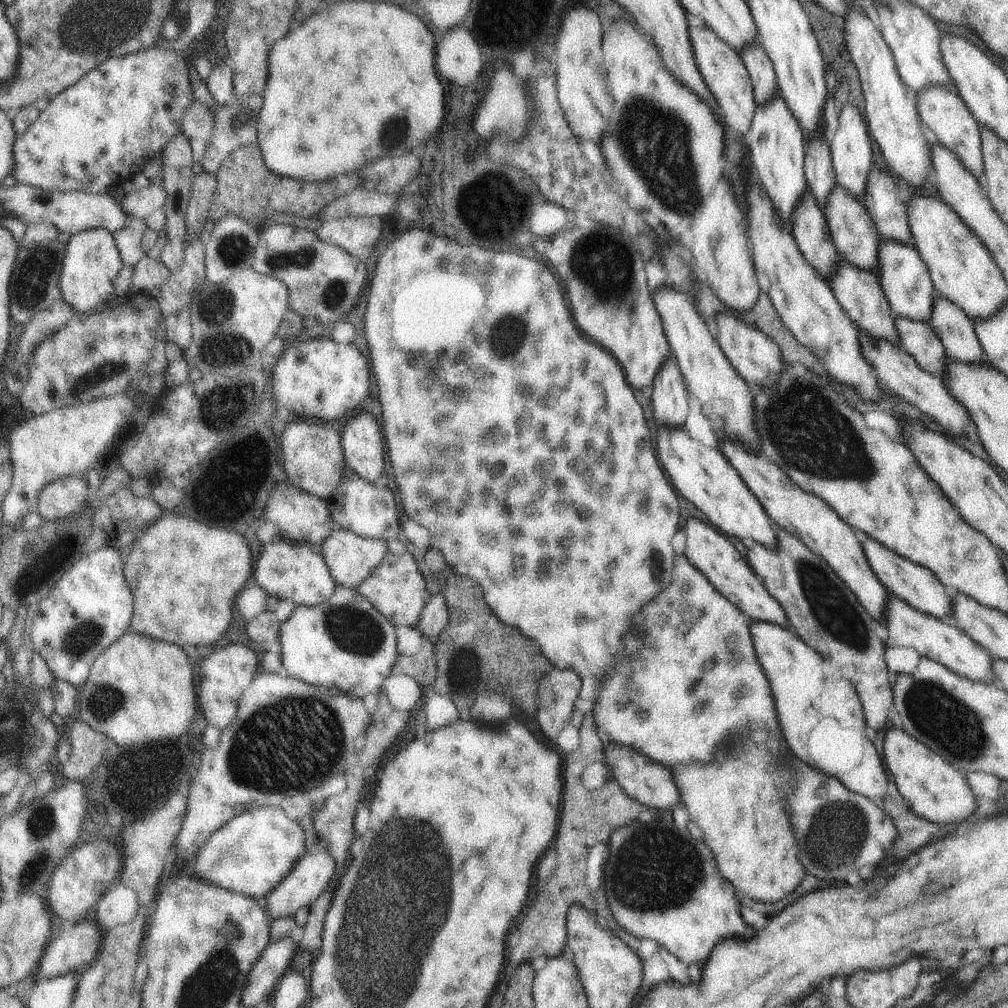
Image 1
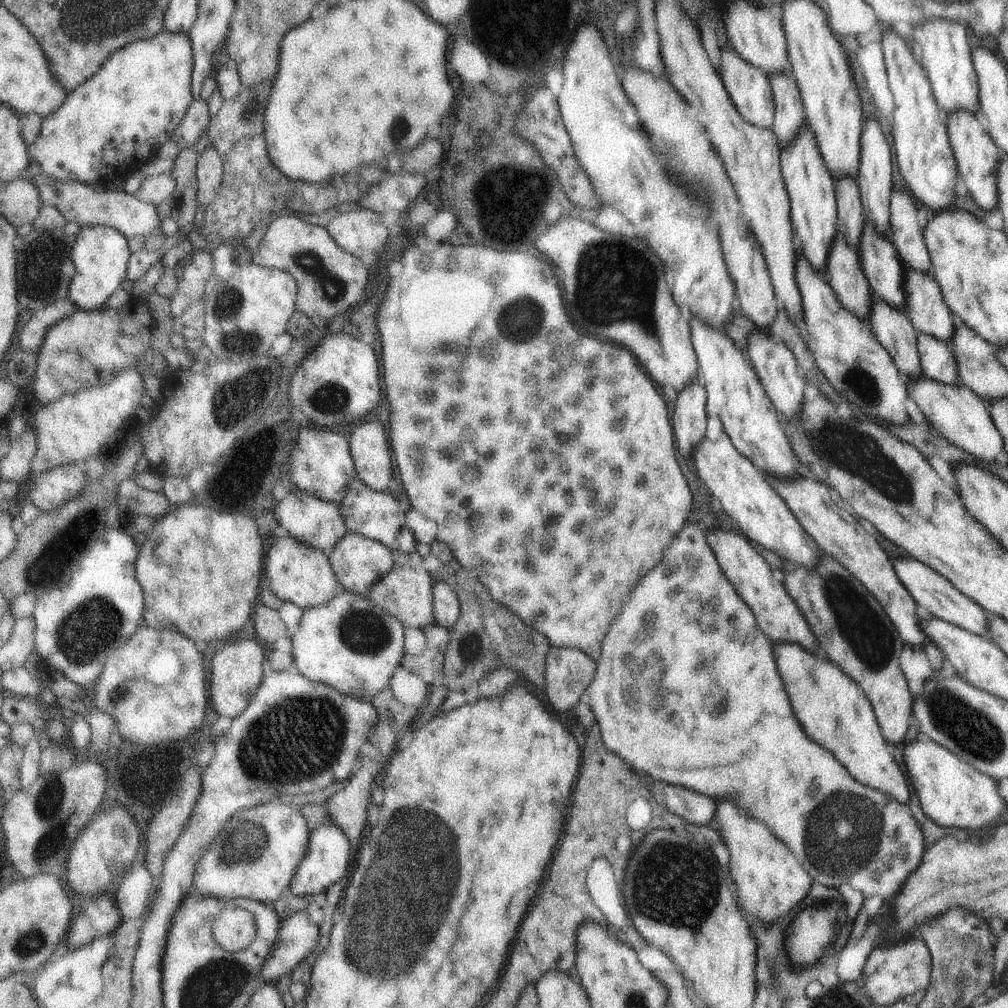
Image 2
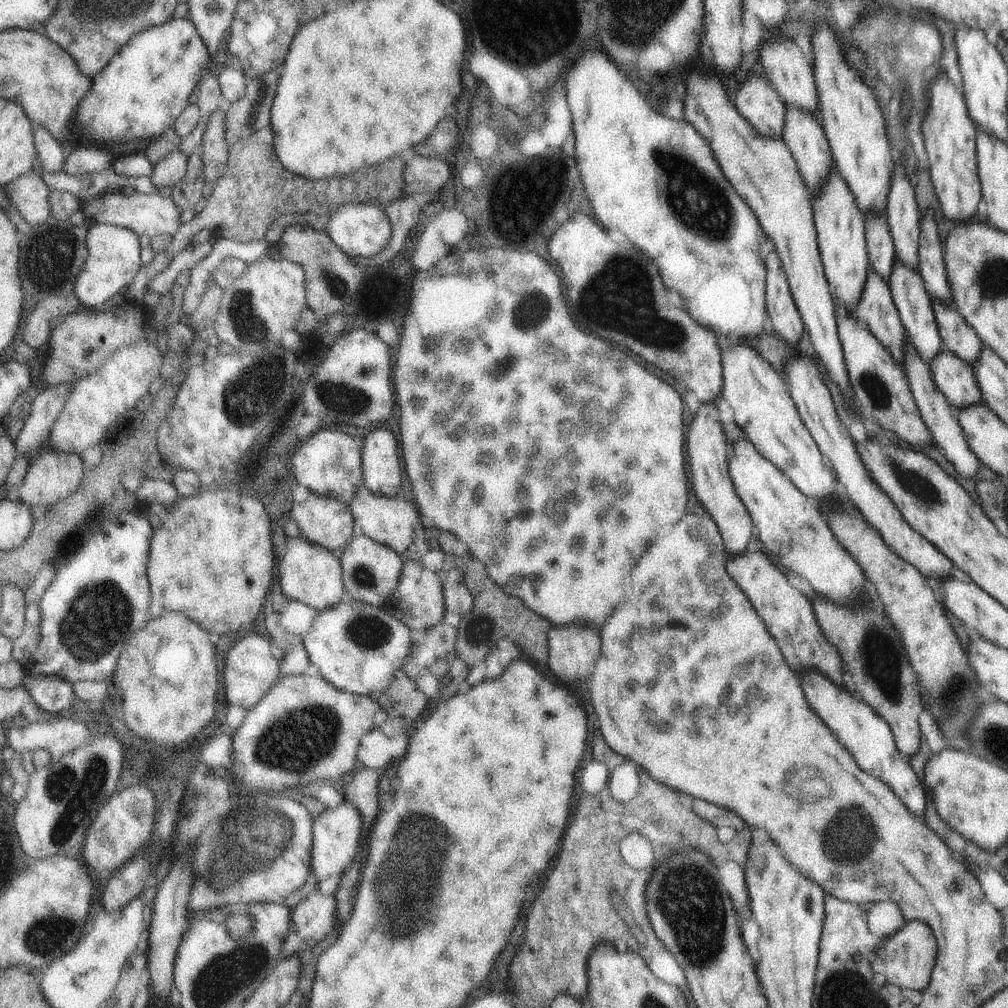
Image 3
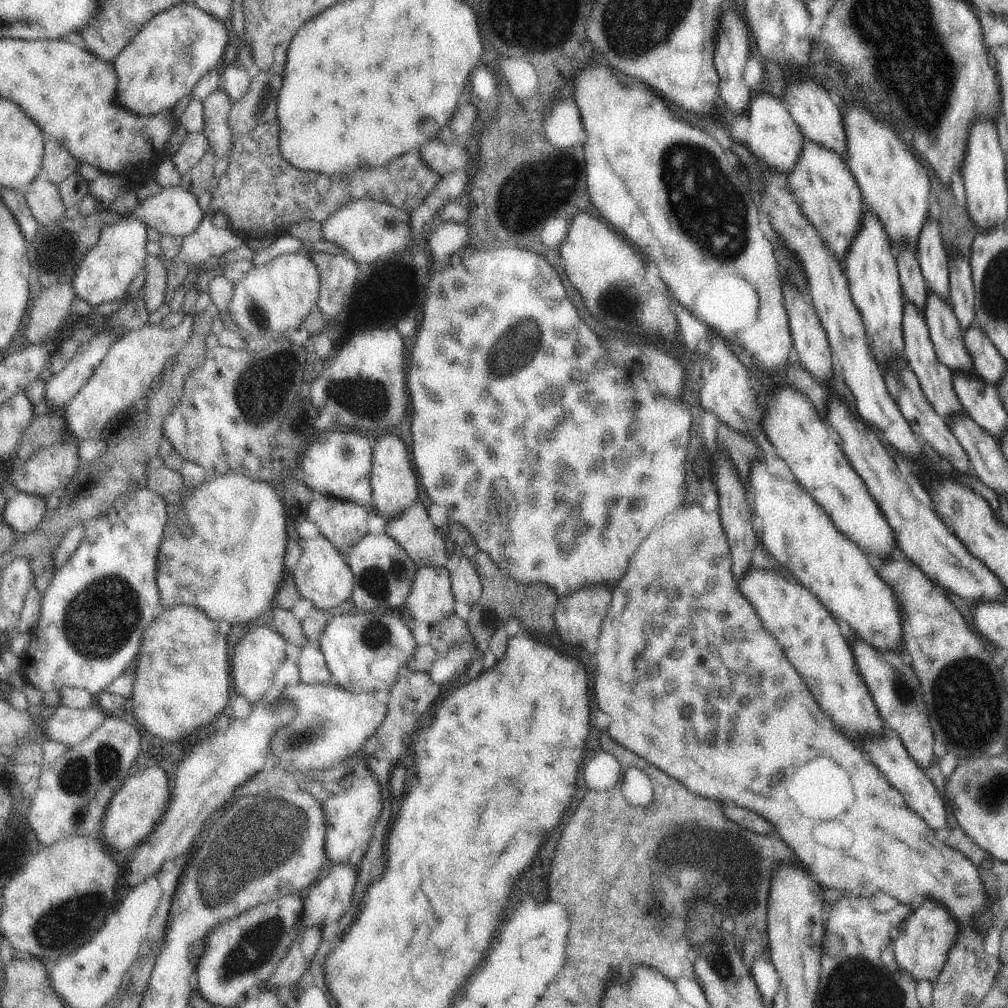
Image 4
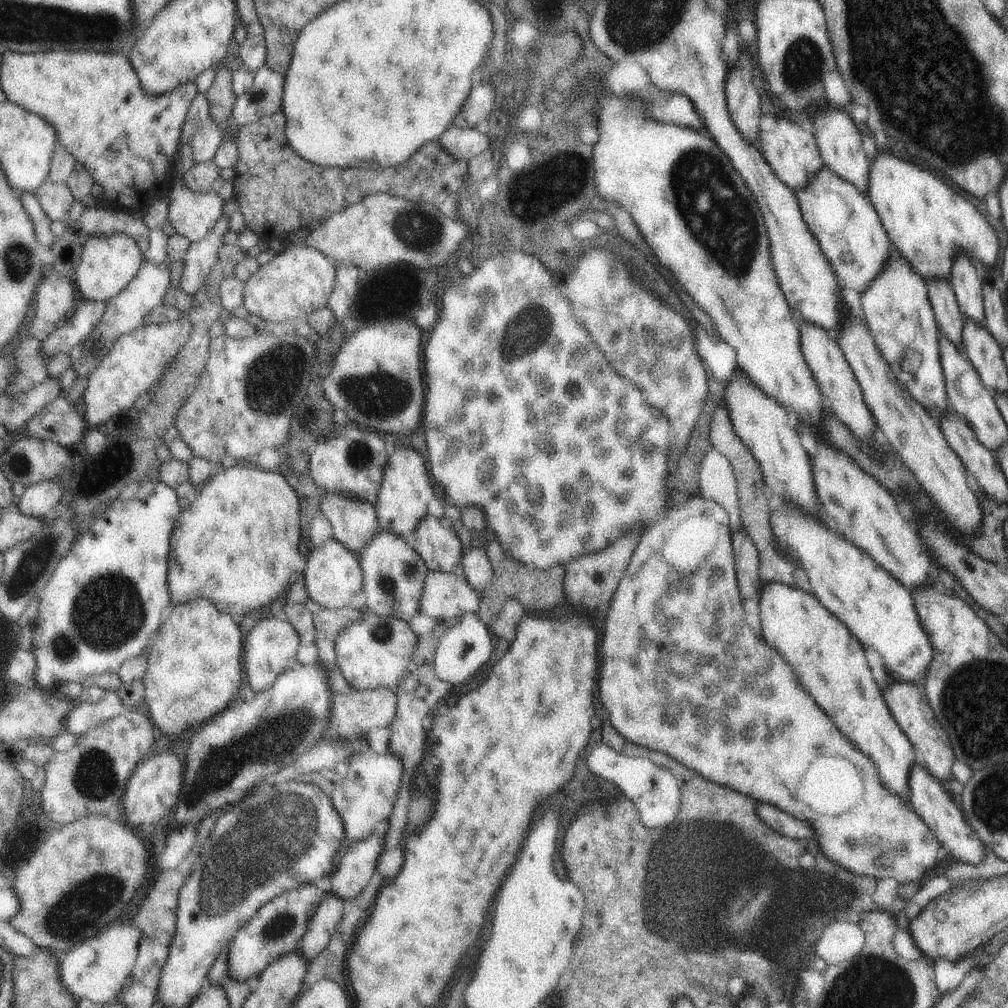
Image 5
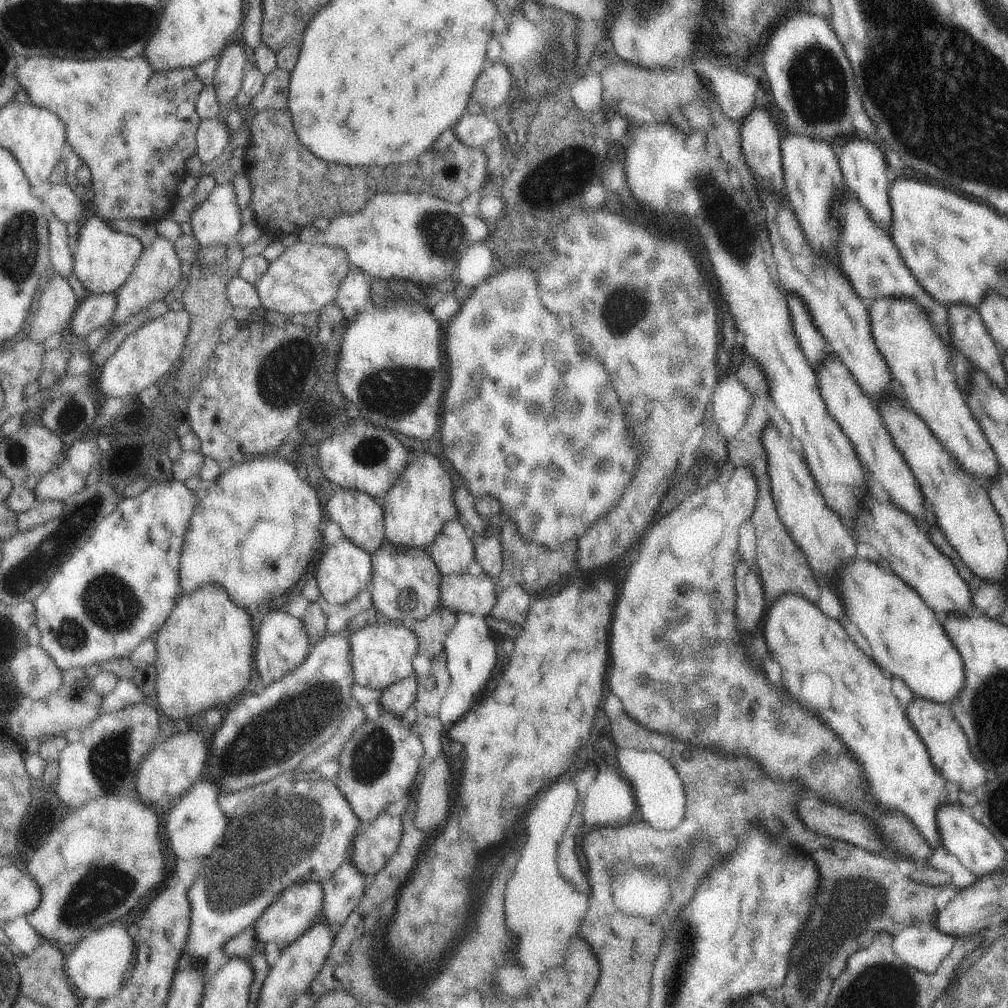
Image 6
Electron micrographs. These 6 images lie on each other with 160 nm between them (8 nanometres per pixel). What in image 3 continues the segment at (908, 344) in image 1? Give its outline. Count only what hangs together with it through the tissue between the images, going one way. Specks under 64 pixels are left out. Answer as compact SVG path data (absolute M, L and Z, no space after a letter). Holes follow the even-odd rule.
M945 348L928 364L936 387L951 406L961 411L972 404L984 404L971 364Z

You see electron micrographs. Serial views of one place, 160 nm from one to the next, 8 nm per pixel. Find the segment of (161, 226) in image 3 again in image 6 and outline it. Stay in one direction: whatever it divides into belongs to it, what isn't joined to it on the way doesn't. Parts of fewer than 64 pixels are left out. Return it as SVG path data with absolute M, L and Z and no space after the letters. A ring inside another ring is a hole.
M233 183L217 184L212 194L192 211L189 223L194 238L202 247L236 242L243 227L241 210L235 201Z

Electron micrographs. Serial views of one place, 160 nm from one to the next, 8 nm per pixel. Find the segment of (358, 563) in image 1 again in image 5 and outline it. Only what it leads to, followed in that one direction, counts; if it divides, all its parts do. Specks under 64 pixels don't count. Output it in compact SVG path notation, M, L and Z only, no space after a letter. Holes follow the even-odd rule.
M380 530L362 549L358 559L363 570L362 591L366 596L367 612L378 616L395 616L406 622L418 614L424 581L430 571L408 539Z

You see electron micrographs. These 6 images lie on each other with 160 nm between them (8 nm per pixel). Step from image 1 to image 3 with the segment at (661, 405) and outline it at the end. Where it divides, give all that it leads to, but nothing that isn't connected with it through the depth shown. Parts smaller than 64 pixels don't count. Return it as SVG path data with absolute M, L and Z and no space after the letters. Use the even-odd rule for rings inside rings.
M720 396L712 402L702 403L698 408L690 432L688 432L688 458L690 458L690 472L695 496L704 504L706 515L717 524L728 556L742 554L750 538L754 535L752 516L746 510L746 504L738 498L738 492L734 490L730 472L728 472L728 448L726 436L723 432L723 424L720 422L718 402Z

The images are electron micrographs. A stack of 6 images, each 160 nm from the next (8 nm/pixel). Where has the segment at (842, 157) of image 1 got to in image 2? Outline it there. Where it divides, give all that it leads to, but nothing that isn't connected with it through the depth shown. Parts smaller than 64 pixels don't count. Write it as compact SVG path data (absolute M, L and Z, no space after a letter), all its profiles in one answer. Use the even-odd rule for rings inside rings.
M875 118L863 120L863 132L859 138L859 167L855 181L859 188L860 202L862 203L866 220L875 224L875 228L879 233L886 234L889 231L889 204L892 186L892 147L886 142L884 134L882 134L881 126Z

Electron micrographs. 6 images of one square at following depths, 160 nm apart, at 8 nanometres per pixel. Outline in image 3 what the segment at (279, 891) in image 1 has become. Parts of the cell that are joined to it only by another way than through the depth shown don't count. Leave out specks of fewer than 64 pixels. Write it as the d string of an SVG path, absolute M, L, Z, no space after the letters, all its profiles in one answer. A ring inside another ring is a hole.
M341 802L335 808L327 809L313 820L312 872L318 883L340 876L355 861L362 846L362 816L358 806L352 802Z

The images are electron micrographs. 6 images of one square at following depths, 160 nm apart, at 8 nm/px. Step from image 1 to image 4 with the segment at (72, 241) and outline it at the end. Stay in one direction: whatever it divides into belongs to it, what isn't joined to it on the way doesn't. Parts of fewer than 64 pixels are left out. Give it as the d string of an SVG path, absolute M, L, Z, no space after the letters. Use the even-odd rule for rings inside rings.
M126 218L101 228L97 243L82 257L73 282L75 296L100 306L128 295L132 280L145 271L147 254L147 226L138 219Z

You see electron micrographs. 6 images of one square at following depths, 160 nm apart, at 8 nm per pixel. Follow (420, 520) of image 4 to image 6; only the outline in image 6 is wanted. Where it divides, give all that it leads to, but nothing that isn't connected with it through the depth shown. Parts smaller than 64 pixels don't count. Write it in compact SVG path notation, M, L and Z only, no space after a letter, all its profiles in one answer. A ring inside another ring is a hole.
M460 518L450 519L440 529L439 534L435 536L427 552L437 564L442 577L444 575L459 575L468 572L468 566L475 560L475 547Z

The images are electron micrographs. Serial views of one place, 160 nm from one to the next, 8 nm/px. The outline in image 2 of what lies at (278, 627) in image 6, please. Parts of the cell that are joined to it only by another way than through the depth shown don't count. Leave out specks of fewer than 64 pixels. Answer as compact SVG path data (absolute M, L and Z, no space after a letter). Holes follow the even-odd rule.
M236 640L234 644L222 648L214 660L210 662L210 691L209 700L212 700L213 710L218 716L229 716L235 719L247 707L251 696L261 683L262 662L268 649L258 640Z

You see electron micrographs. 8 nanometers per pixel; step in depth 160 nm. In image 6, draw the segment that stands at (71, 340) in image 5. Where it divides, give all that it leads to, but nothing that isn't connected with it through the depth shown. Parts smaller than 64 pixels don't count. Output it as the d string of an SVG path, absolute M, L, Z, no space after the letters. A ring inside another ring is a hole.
M116 293L91 295L89 298L81 300L75 315L69 322L67 332L70 332L76 341L86 339L90 332L94 332L110 322L116 303Z

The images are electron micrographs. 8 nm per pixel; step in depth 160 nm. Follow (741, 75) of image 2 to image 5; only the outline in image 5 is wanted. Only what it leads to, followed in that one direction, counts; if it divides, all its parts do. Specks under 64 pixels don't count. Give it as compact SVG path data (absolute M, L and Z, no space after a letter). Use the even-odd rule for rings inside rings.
M783 116L777 117L777 123L772 130L760 131L757 142L763 157L772 167L776 176L786 183L786 186L789 186L792 191L805 187L815 172L824 166L815 136L799 126L798 123L784 119Z

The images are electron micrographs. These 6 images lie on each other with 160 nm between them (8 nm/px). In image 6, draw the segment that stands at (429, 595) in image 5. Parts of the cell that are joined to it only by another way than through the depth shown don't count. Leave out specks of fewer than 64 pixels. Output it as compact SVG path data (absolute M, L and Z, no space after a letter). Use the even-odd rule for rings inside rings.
M468 572L459 575L444 575L439 584L439 606L450 609L454 614L468 612L482 614L488 618L497 603L494 580L486 573L472 575Z

